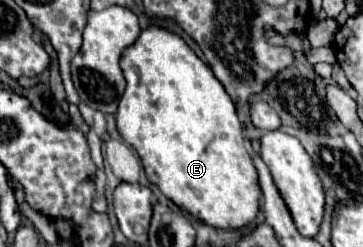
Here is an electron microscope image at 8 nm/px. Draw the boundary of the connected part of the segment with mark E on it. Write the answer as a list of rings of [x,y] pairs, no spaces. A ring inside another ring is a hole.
[[[147,26],[137,40],[121,54],[121,70],[127,88],[115,114],[121,138],[133,146],[143,162],[145,174],[167,198],[187,210],[197,220],[215,228],[241,228],[259,210],[259,180],[253,160],[243,144],[243,126],[231,96],[215,78],[211,68],[187,46],[187,42],[167,28]]]

